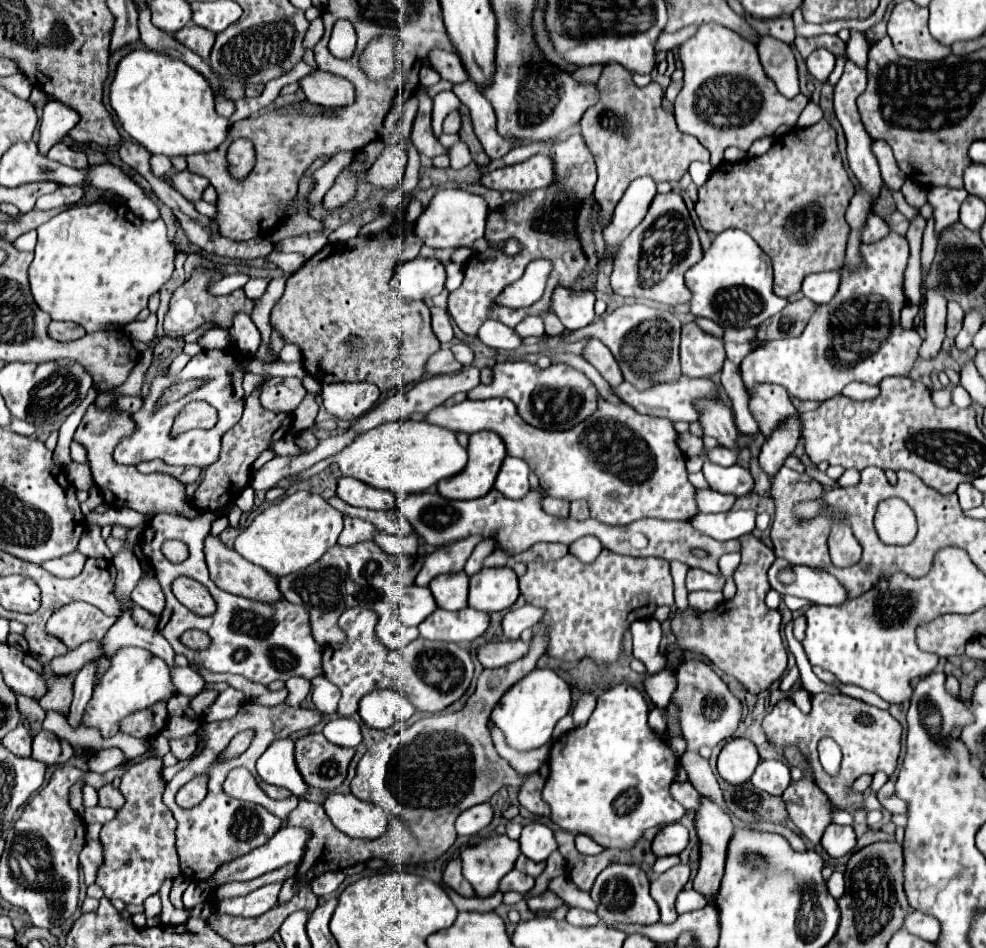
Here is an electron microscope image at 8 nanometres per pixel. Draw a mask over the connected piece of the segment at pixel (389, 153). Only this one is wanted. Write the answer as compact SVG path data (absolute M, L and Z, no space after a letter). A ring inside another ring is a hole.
M408 140L388 144L376 158L372 168L366 172L366 180L380 188L396 188L406 172L408 162Z

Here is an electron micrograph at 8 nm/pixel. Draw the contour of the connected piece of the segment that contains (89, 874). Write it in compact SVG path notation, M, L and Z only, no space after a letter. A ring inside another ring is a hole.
M88 840L86 846L80 852L80 864L84 870L84 878L86 884L92 884L96 878L96 872L100 868L100 864L104 862L104 854L102 854L102 844L98 840Z

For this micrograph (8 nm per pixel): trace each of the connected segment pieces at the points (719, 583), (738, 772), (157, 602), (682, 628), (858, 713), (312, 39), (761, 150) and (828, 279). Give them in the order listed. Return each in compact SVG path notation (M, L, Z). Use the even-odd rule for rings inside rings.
M690 568L686 575L688 592L696 592L696 590L722 591L725 583L724 577L712 576L702 569Z
M732 738L718 756L718 774L728 784L744 784L760 762L756 746L748 738Z
M150 570L150 574L148 574L148 578L142 578L140 584L134 588L132 600L134 600L138 606L146 608L150 614L160 616L160 612L164 610L164 594L162 594L160 584L156 582L152 570Z
M752 534L742 536L740 542L742 562L734 572L734 582L738 588L736 596L710 612L696 612L692 608L688 608L686 614L676 612L672 620L672 632L676 634L677 640L667 647L666 654L677 647L692 654L700 654L724 674L740 680L748 692L758 694L782 678L786 670L786 648L780 638L782 616L778 610L768 610L765 604L766 594L770 590L767 573L776 556L772 548Z
M828 692L814 694L810 714L804 714L792 700L780 700L772 708L772 712L764 716L762 730L770 744L778 748L784 748L784 746L798 748L798 752L810 764L818 788L830 798L830 802L836 808L844 808L844 810L858 808L862 800L860 794L846 794L844 792L846 784L852 784L862 774L876 774L876 772L892 774L898 762L898 754L900 754L900 734L902 734L900 722L894 720L890 712L880 710L876 706L868 706L862 700L850 698L846 694L828 694ZM826 736L836 740L844 754L838 778L828 776L818 762L816 744L818 740Z
M321 17L316 18L310 22L310 26L307 30L304 39L304 49L314 49L315 45L318 43L320 38L324 33L324 25Z
M760 138L760 140L756 140L756 142L752 144L752 148L748 150L748 156L760 156L760 154L766 154L766 152L770 150L772 142L774 142L774 138Z
M822 272L822 274L810 274L802 282L802 294L810 298L814 304L826 304L832 300L840 284L838 272Z

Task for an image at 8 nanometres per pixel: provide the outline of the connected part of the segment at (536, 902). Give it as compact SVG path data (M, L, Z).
M544 892L544 894L540 894L540 896L534 896L534 898L528 898L526 900L528 902L528 908L536 914L536 912L552 912L552 910L556 910L558 906L562 906L564 904L564 900L560 898L560 896L556 896L554 892Z

